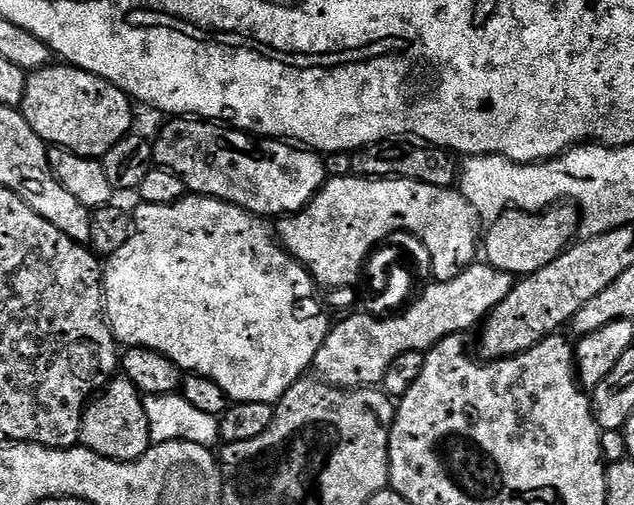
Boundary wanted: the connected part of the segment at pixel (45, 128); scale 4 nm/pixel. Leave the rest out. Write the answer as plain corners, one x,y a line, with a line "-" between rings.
50,64
44,66
42,70
32,71
25,79
25,91
23,92
23,100
19,107
22,116
27,120
27,124
31,124
33,131
38,134
38,136
44,140
49,146
62,146
67,148
71,152
75,152
79,156
84,158
95,158
102,159
105,156
105,153
110,150
111,147
115,145
119,140
123,140
126,134
130,133
134,129
133,126
133,106
134,103
131,101
128,94
123,93
115,84
111,84
107,80
103,80
99,76
95,76
91,72
86,70
80,70
78,66
70,66
68,64

